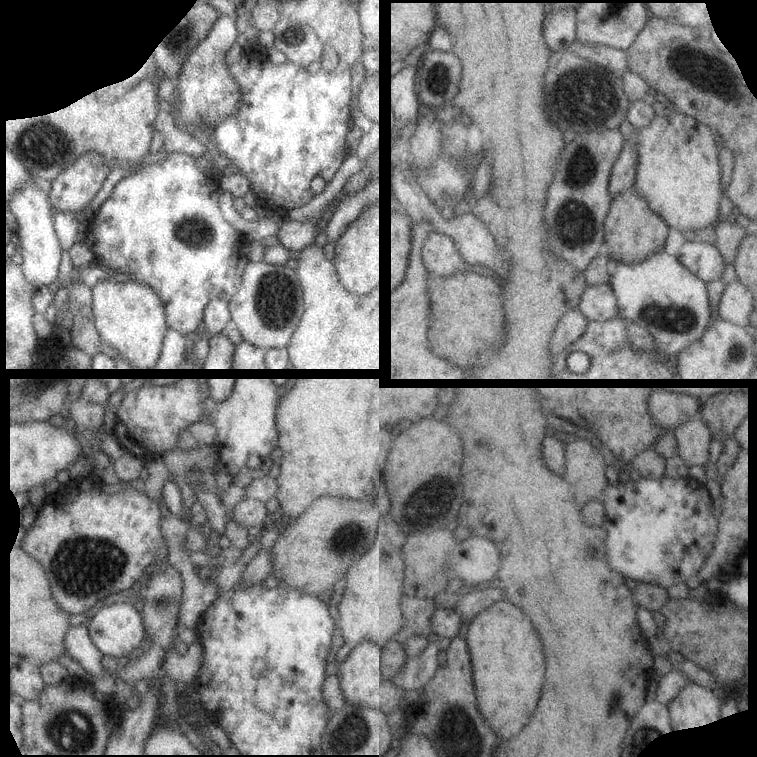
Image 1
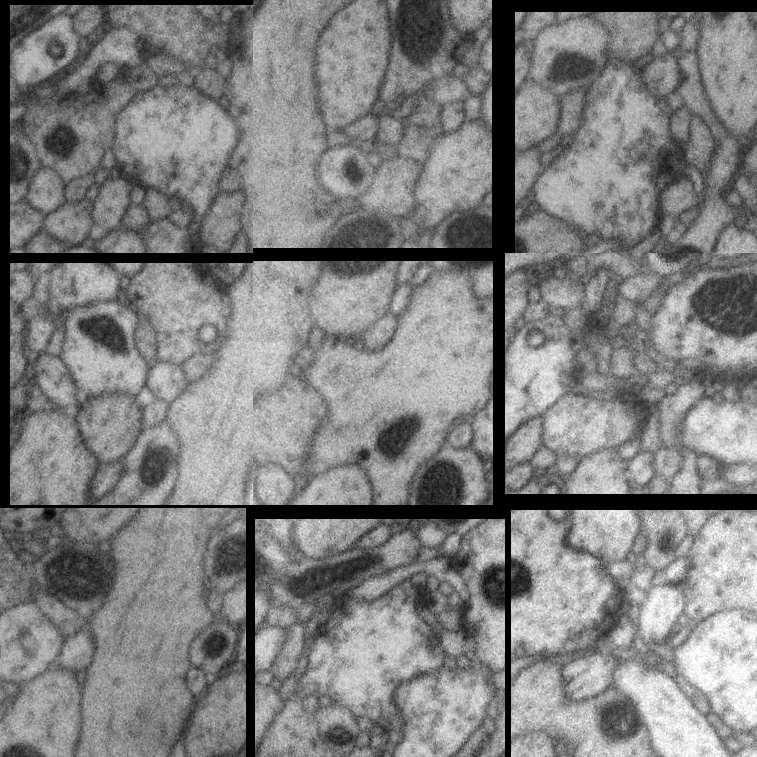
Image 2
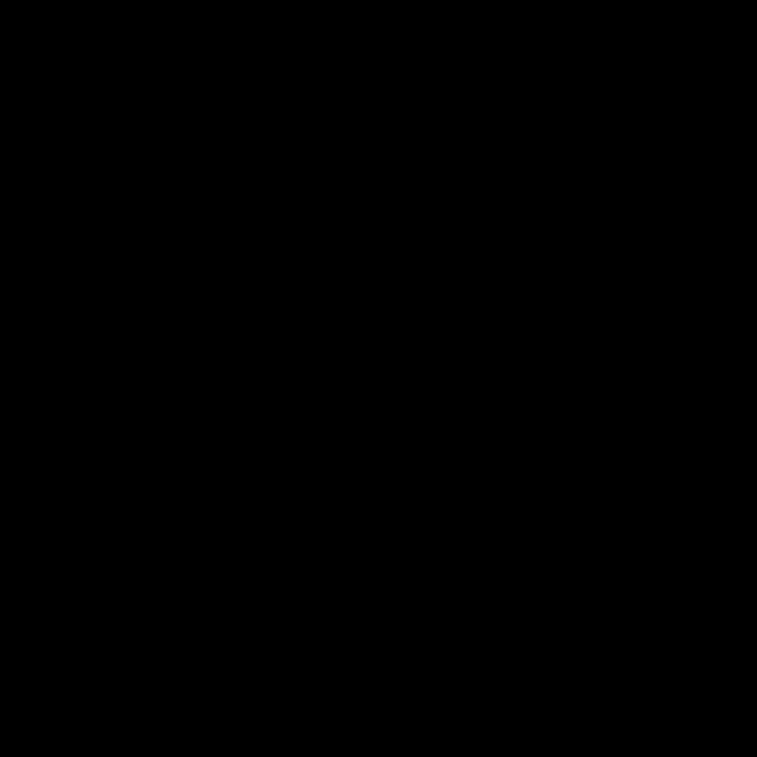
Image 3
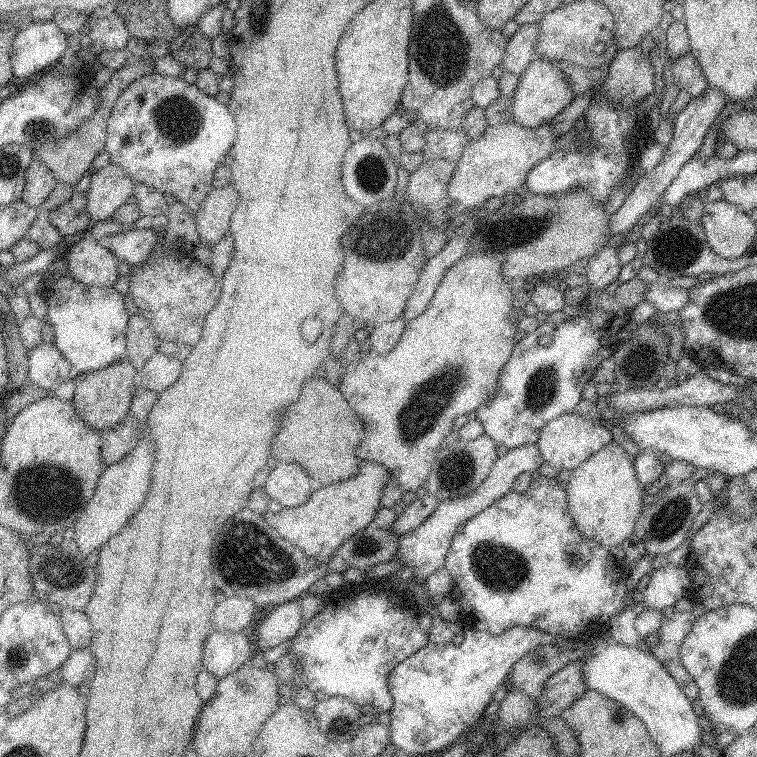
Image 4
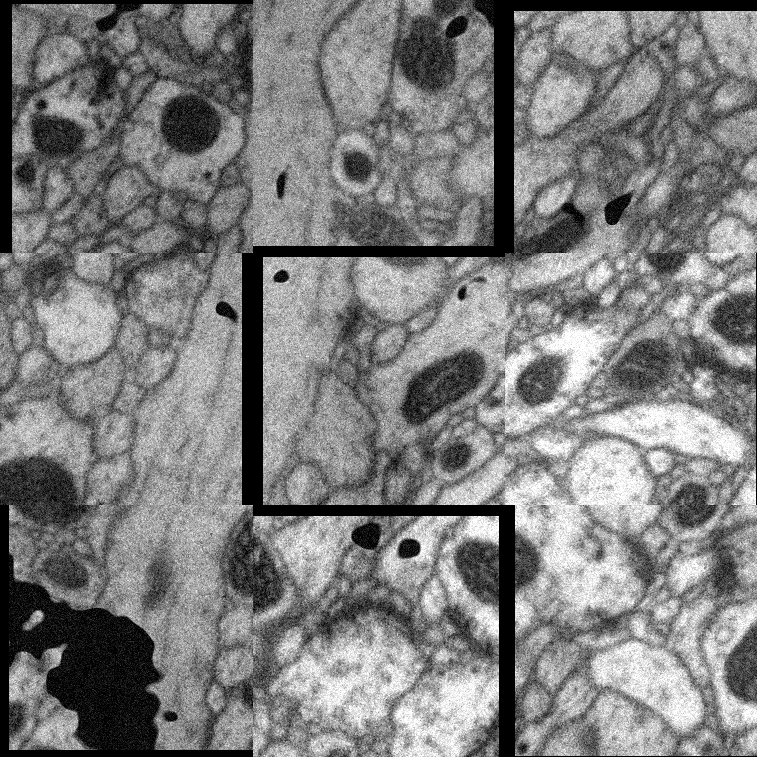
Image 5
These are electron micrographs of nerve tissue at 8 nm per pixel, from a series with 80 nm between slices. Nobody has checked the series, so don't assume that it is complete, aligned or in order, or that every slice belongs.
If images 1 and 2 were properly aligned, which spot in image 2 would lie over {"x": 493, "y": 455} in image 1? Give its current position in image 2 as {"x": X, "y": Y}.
{"x": 276, "y": 278}

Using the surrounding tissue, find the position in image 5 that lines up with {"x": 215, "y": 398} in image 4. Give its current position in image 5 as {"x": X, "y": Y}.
{"x": 206, "y": 389}

